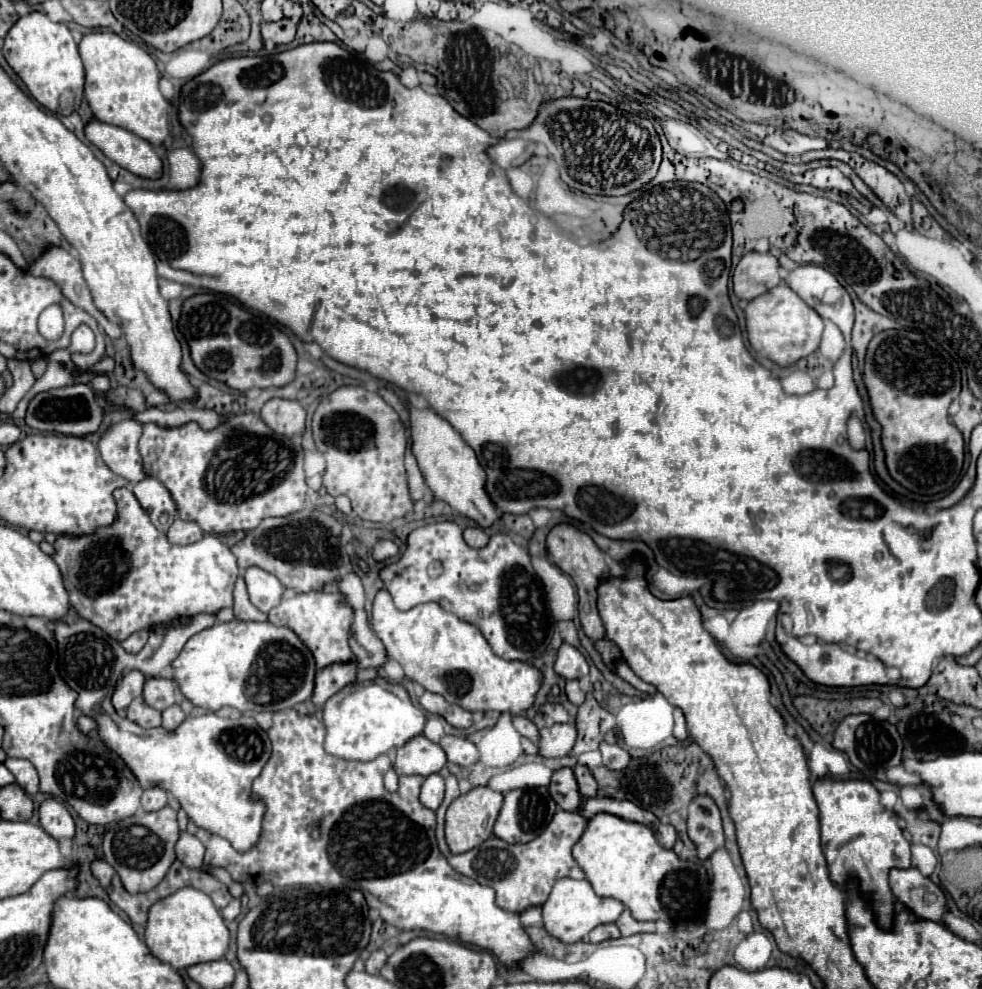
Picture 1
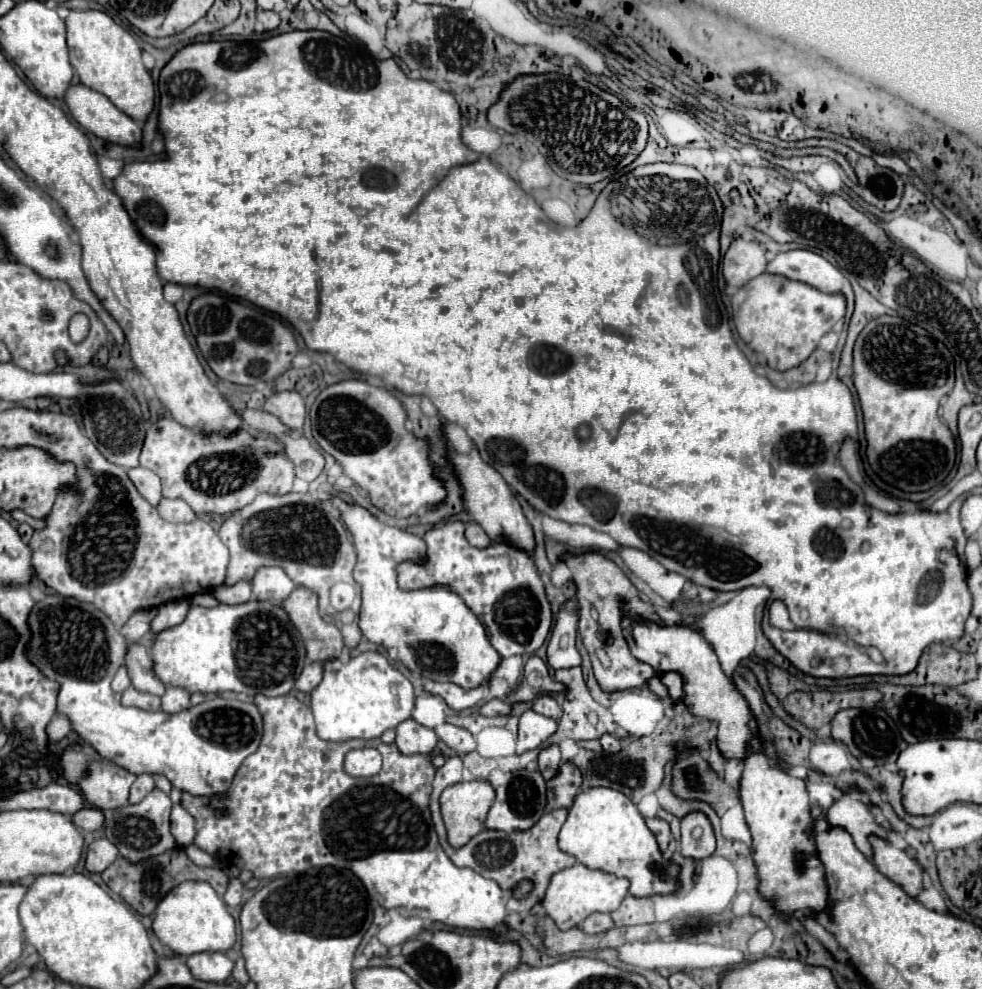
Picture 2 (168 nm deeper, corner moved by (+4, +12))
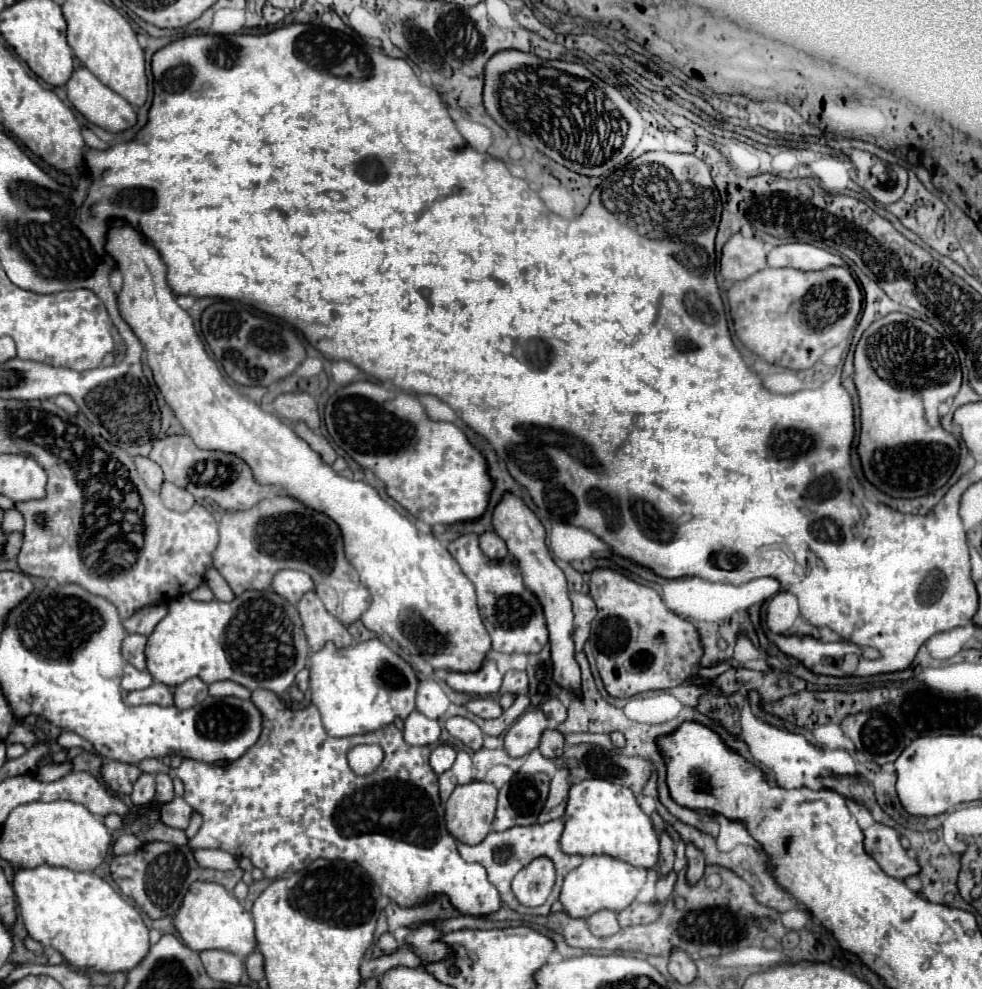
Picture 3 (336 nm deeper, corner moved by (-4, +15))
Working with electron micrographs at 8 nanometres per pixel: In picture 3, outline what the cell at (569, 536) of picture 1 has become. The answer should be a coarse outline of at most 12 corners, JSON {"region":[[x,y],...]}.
{"region":[[595,568],[589,644],[615,698],[683,684],[695,626]]}

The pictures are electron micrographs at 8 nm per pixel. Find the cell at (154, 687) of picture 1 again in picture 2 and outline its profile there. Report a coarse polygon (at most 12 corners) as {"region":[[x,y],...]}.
{"region":[[145,645],[127,647],[125,667],[135,689],[165,693]]}

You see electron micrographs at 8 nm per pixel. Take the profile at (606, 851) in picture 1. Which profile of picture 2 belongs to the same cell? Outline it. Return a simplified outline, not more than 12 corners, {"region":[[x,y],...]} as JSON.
{"region":[[579,791],[559,847],[627,877],[635,897],[677,891],[635,803]]}

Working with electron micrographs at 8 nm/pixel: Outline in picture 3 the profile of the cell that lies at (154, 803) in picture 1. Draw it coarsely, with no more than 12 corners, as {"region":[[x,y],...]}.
{"region":[[141,774],[131,802],[145,806],[155,796],[155,774]]}

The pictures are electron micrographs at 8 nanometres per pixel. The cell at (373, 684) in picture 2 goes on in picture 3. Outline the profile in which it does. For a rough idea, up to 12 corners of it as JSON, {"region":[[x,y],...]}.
{"region":[[379,640],[311,656],[329,736],[415,710],[413,668]]}

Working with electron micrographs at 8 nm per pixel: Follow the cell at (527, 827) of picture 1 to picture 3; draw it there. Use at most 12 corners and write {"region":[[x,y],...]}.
{"region":[[515,774],[499,790],[493,830],[535,824],[549,776]]}

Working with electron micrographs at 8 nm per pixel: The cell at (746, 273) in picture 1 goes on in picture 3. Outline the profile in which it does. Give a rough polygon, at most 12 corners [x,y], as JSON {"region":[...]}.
{"region":[[733,234],[721,276],[745,280],[767,266],[761,240]]}

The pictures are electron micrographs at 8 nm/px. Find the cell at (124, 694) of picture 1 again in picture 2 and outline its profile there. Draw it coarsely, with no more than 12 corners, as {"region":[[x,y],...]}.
{"region":[[125,667],[113,679],[113,691],[121,693],[131,685]]}

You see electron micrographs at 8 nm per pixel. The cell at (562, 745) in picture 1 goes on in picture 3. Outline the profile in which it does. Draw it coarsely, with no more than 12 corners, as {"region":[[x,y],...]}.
{"region":[[541,708],[527,710],[505,734],[505,750],[535,750],[549,720]]}

